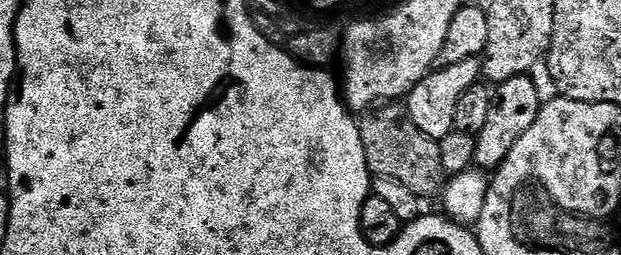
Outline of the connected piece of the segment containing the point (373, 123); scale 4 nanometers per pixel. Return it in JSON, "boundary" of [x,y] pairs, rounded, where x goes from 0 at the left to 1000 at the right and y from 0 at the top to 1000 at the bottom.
{"boundary":[[[628,400],[607,439],[607,451],[593,447],[581,490],[596,675],[607,694],[636,698],[662,733],[671,710],[680,722],[704,714],[704,631],[712,624],[709,557],[675,514],[651,400]]]}

